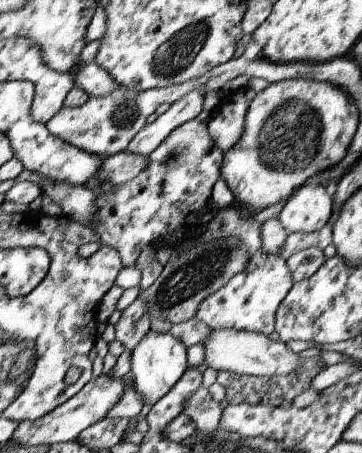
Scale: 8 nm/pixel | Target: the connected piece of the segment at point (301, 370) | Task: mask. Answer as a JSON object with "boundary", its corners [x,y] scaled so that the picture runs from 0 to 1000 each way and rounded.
{"boundary":[[[878,788],[829,790],[823,817],[790,826],[790,830],[724,830],[660,828],[635,819],[605,819],[599,841],[622,857],[624,887],[635,894],[693,892],[693,894],[740,894],[749,898],[773,898],[779,887],[807,887],[807,883],[856,857],[862,839],[903,806]]]}

